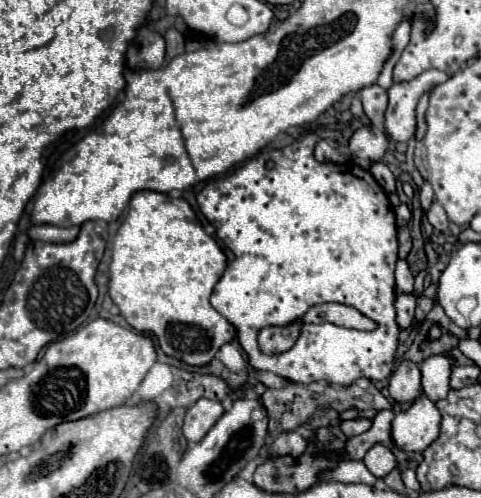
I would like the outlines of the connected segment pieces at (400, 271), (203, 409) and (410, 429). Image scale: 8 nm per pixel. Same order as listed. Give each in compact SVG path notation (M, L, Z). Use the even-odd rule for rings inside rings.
M398 260L398 264L396 264L396 292L398 294L414 292L414 276L410 274L406 260Z
M200 398L196 404L192 404L186 410L184 426L182 426L182 432L184 432L186 440L190 444L200 442L200 438L204 438L204 434L216 424L216 420L222 414L224 414L224 408L222 408L220 402L208 400L208 398Z
M416 398L392 420L392 442L406 452L424 452L440 432L440 410L430 398Z

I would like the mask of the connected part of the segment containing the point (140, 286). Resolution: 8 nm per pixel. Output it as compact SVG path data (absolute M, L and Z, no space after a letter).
M142 190L132 196L128 216L114 238L108 292L112 300L116 298L114 302L120 308L124 320L136 332L148 332L156 336L166 356L176 358L188 366L206 366L216 358L224 344L236 340L236 328L210 304L212 288L222 278L226 266L226 254L216 244L216 240L204 232L196 212L184 198Z

